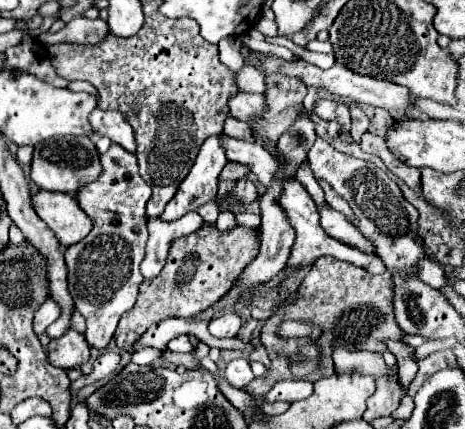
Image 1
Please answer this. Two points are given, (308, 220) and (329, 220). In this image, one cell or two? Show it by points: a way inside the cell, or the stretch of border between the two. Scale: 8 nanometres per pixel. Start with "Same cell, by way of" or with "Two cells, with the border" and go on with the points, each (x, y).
Two cells, with the border (317, 206), (321, 228), (331, 238), (340, 240), (344, 244), (352, 245), (354, 248), (360, 249), (360, 252), (379, 257)

